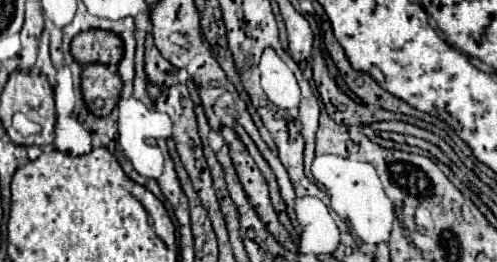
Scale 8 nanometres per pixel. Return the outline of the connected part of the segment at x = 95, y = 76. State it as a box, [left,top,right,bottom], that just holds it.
[82,64,122,116]

